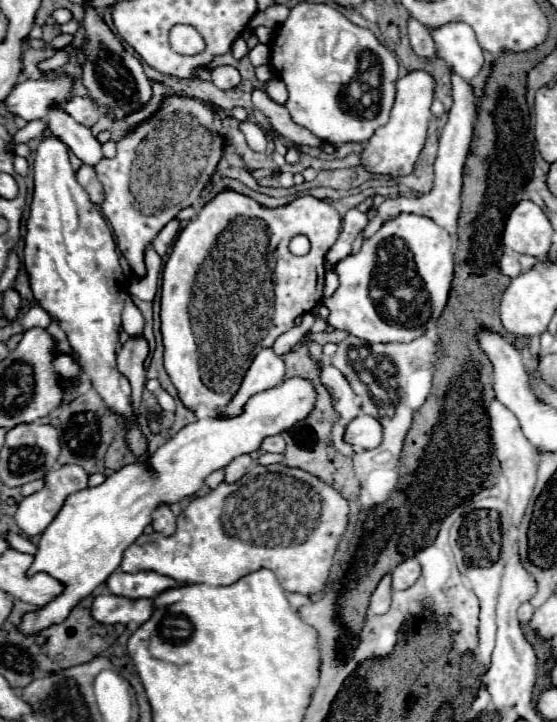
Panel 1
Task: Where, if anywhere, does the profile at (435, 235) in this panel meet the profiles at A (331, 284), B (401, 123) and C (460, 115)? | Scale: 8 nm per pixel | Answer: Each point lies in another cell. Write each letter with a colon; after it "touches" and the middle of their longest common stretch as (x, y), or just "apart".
A: touches (338, 282)
B: apart
C: touches (414, 214)

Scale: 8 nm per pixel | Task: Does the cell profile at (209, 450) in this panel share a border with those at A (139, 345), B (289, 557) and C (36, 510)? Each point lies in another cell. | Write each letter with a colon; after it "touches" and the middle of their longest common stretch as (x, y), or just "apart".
A: apart
B: touches (126, 548)
C: touches (61, 506)

